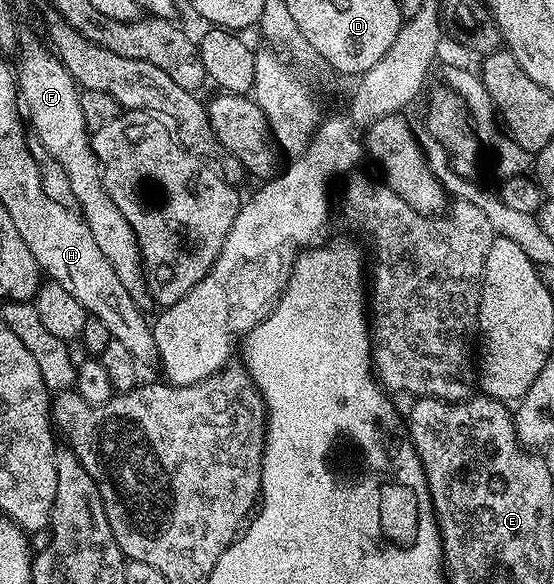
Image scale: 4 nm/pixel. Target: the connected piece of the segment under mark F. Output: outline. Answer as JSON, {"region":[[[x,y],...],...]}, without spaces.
{"region":[[[25,42],[20,46],[22,63],[16,66],[16,81],[33,137],[35,134],[42,145],[41,149],[63,166],[72,193],[78,201],[80,216],[88,224],[100,252],[104,252],[108,264],[112,264],[112,272],[116,272],[128,296],[132,296],[139,308],[146,308],[146,305],[151,305],[152,299],[146,287],[146,270],[142,267],[140,244],[136,240],[136,232],[132,232],[132,224],[124,220],[120,208],[116,208],[112,196],[108,196],[106,191],[102,165],[94,154],[92,134],[86,127],[81,111],[80,87],[49,45]]]}

